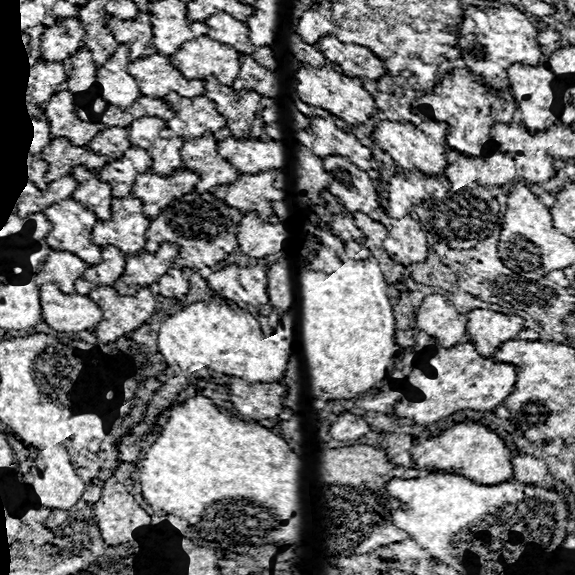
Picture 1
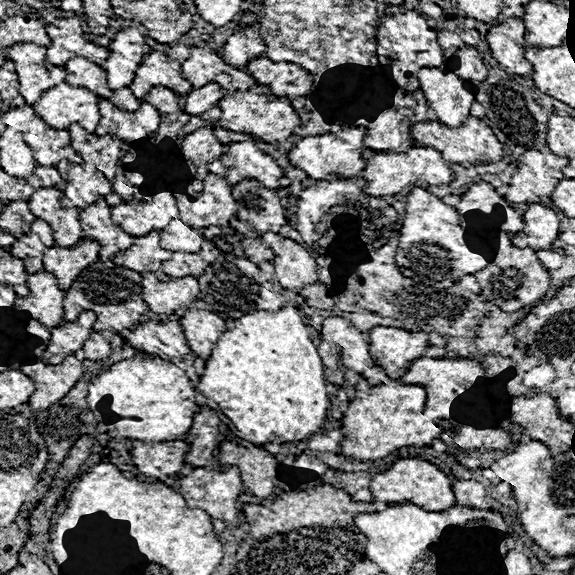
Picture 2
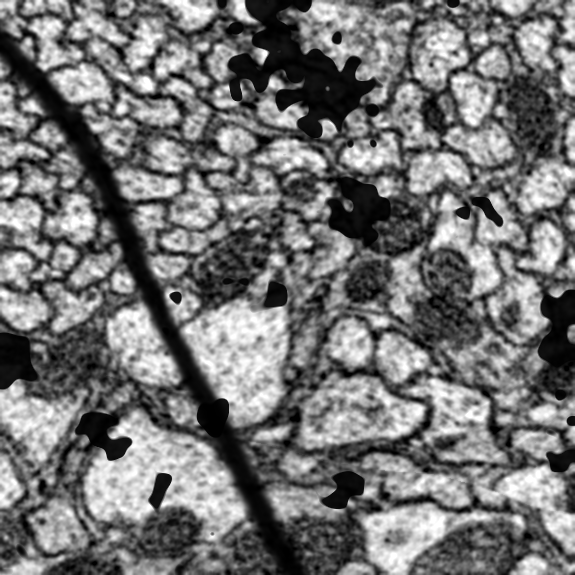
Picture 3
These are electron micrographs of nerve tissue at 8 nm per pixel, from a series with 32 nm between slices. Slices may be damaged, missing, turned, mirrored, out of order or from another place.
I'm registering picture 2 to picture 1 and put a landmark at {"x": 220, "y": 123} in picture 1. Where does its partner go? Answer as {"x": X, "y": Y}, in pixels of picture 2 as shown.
{"x": 109, "y": 188}

